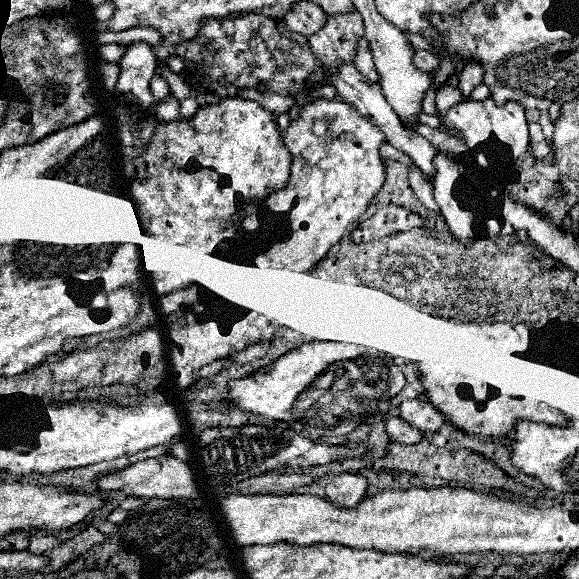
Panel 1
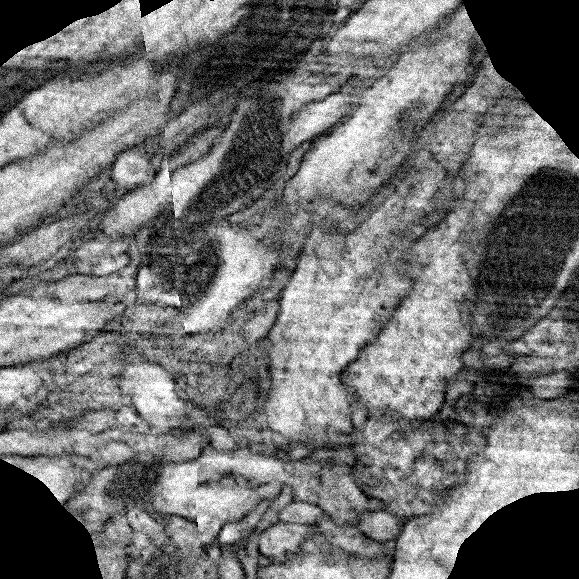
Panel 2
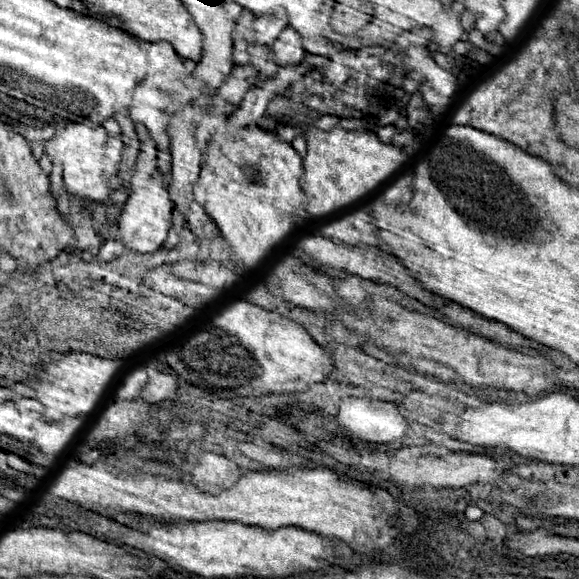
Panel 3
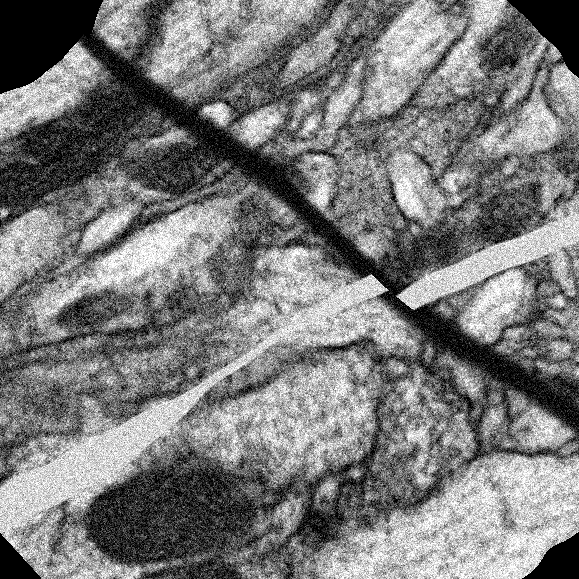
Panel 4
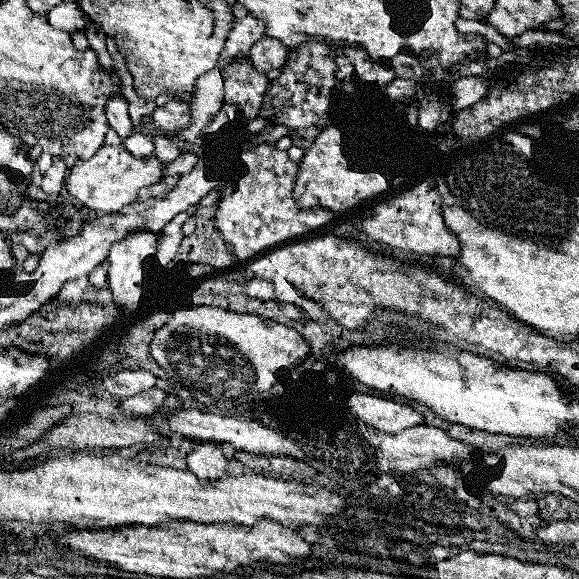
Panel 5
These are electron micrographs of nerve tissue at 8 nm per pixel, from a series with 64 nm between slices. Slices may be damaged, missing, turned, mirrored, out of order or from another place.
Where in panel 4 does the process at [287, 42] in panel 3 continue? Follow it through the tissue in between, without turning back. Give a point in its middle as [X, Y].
[492, 421]

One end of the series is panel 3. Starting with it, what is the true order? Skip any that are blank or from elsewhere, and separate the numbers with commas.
3, 1, 5, 2, 4

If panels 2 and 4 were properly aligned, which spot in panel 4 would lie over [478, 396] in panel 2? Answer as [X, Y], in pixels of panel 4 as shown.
[332, 508]

